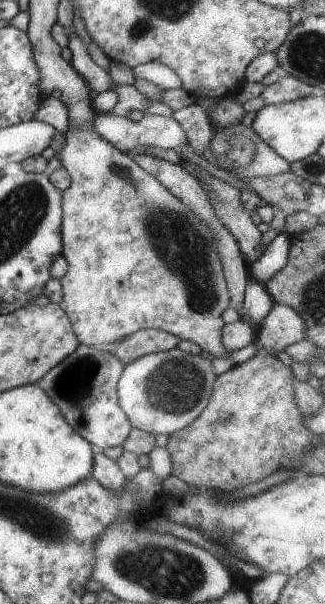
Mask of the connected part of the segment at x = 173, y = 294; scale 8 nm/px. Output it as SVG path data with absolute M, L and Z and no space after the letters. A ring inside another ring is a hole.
M69 127L64 136L66 141L58 153L60 153L61 167L64 167L70 175L71 184L66 191L62 192L62 256L68 262L68 272L61 279L64 297L59 306L70 318L77 341L90 346L111 346L112 343L126 339L138 329L152 328L168 331L182 340L194 341L206 353L210 351L210 355L216 358L228 355L230 352L224 349L221 342L221 331L225 324L221 317L222 313L229 308L230 293L228 293L227 281L220 255L218 255L218 243L214 243L214 235L210 227L202 219L198 219L198 215L190 207L186 207L186 203L182 203L178 197L170 193L169 189L159 183L154 175L144 171L130 153L124 153L106 139L102 139L96 133L95 127Z

